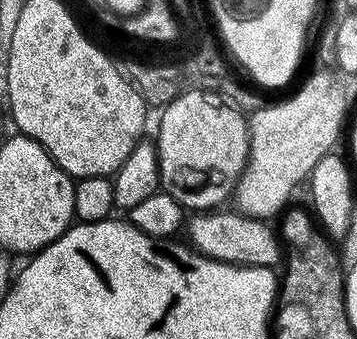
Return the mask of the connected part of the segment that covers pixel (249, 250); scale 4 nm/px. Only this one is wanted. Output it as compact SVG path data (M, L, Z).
M200 211L196 217L187 222L187 240L191 248L215 261L225 261L231 265L249 265L257 269L266 267L276 269L282 261L282 238L275 228L272 229L267 220L258 217L247 217L239 211Z

